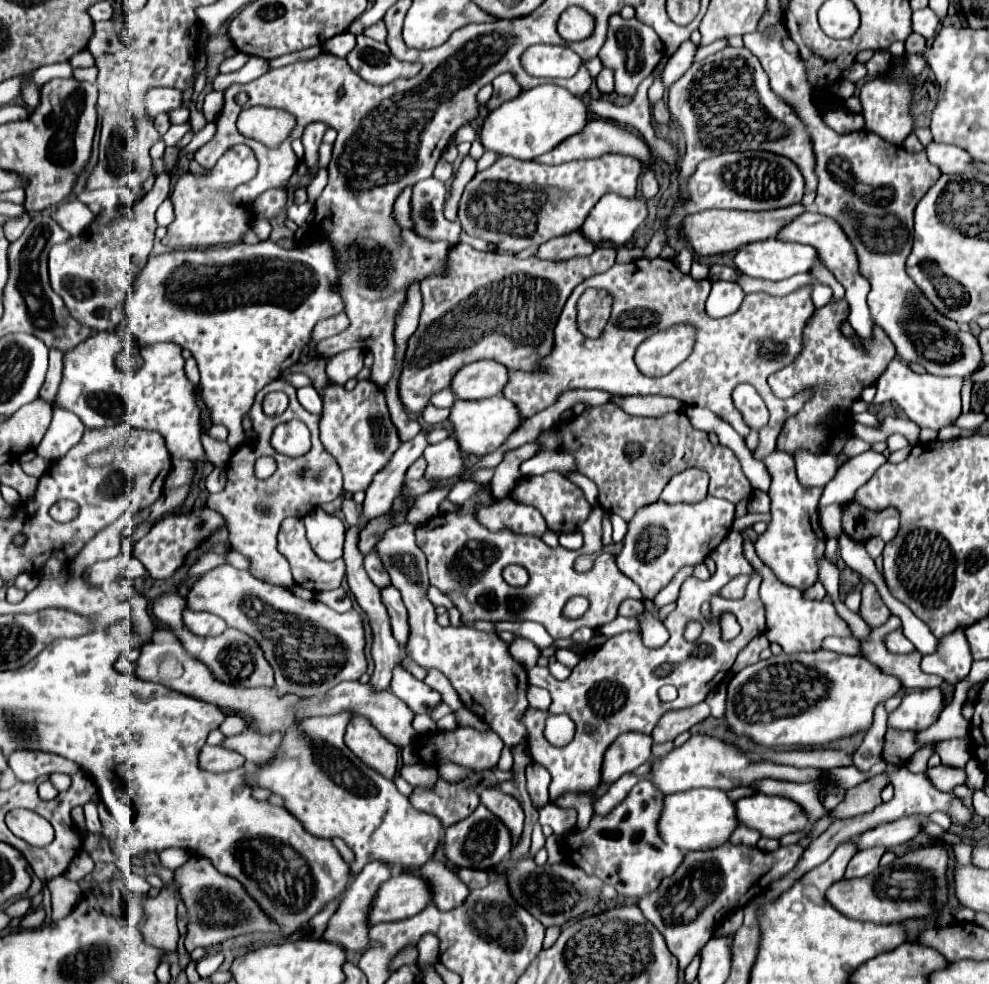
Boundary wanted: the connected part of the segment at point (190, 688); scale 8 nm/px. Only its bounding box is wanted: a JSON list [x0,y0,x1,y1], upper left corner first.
[135,626,299,732]

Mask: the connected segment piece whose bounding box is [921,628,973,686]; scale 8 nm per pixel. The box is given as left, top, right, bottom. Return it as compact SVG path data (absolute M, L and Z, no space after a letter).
M955 630L939 640L939 646L933 654L923 656L921 670L927 674L937 674L949 684L957 684L967 678L973 664L973 656L969 650L969 642L965 630Z

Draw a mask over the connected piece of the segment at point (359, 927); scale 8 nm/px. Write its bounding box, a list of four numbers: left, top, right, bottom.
[323,862,391,952]

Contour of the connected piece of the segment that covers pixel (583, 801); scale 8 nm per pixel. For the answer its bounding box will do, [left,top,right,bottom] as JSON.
[557,794,593,830]

